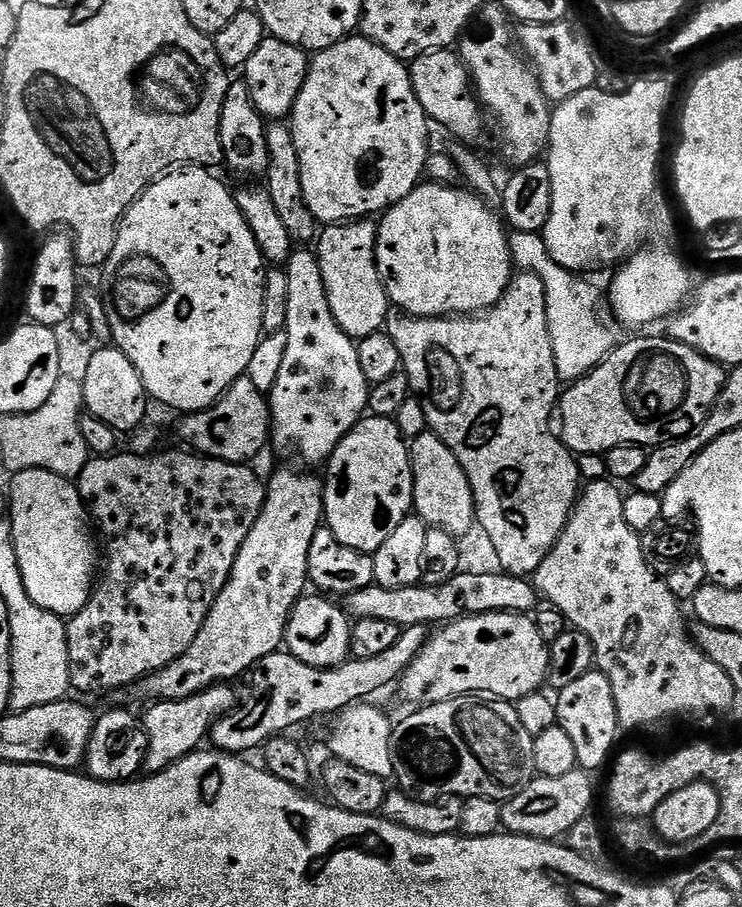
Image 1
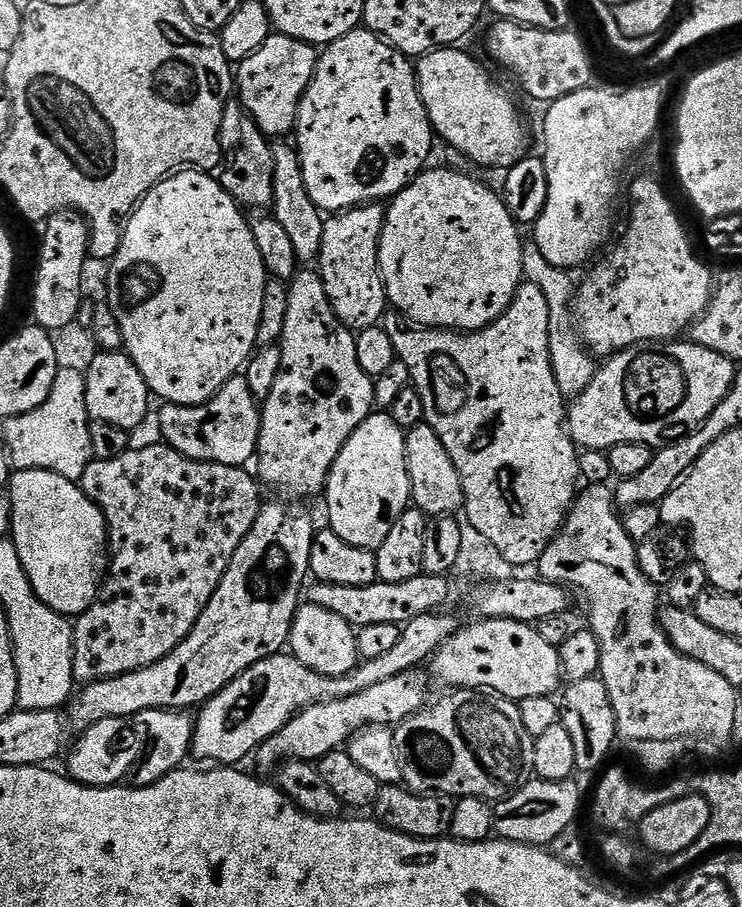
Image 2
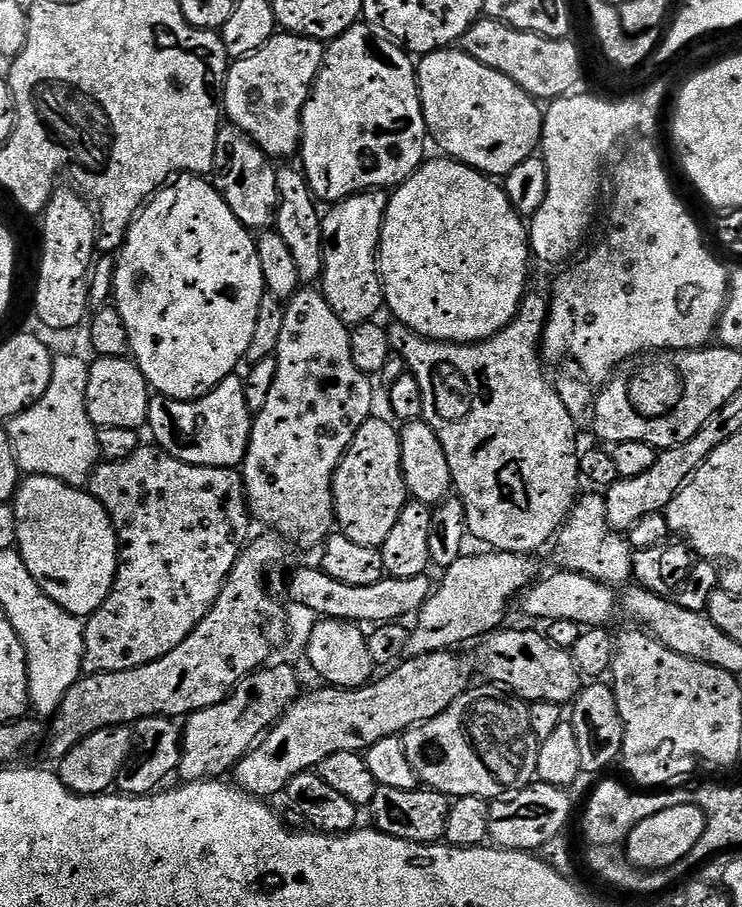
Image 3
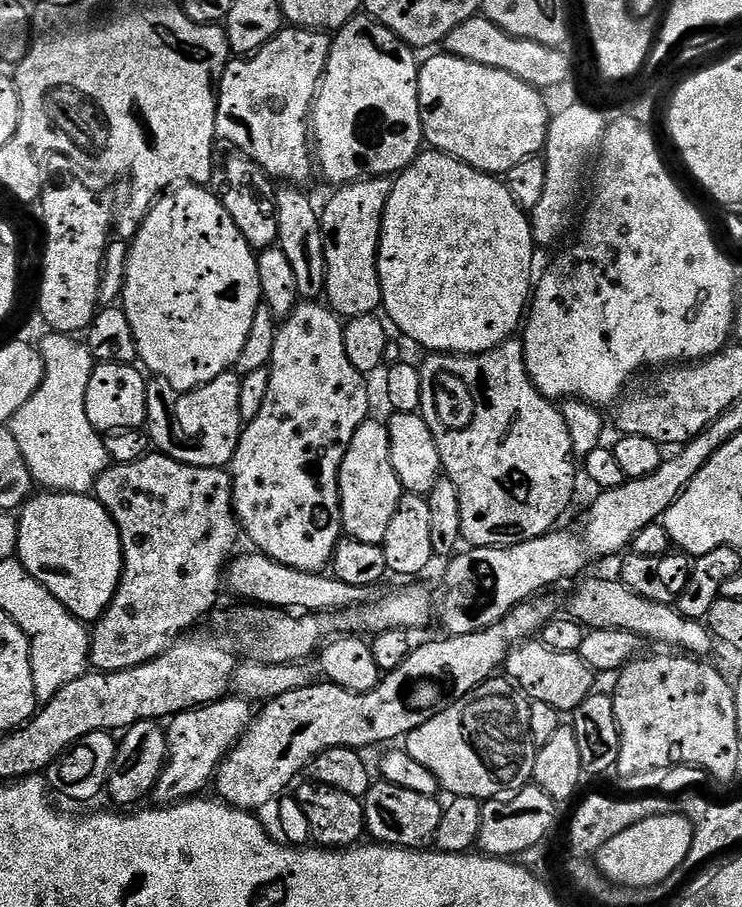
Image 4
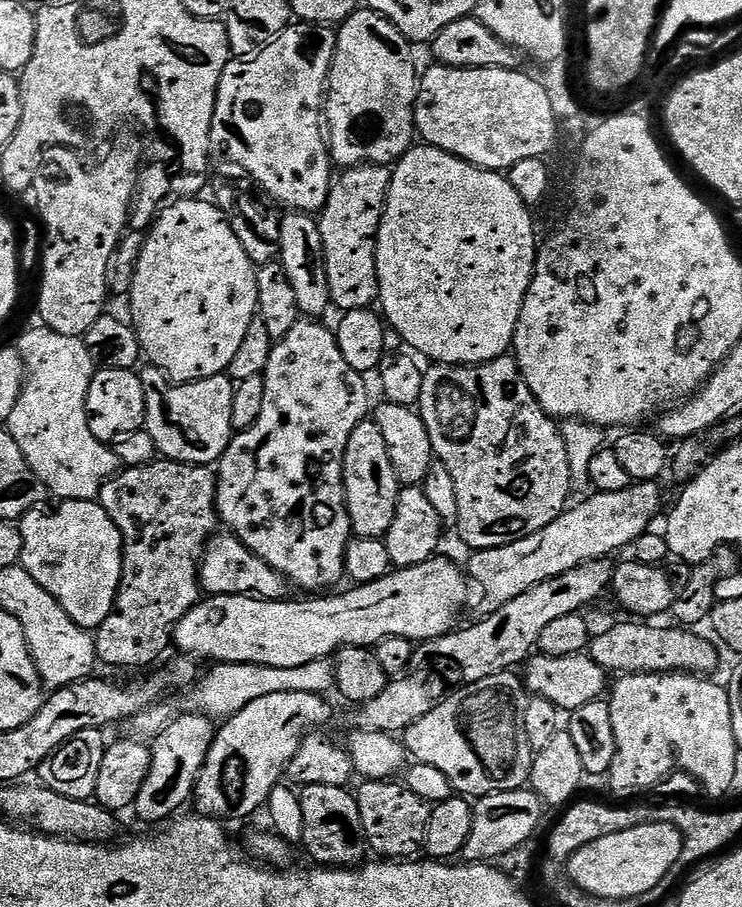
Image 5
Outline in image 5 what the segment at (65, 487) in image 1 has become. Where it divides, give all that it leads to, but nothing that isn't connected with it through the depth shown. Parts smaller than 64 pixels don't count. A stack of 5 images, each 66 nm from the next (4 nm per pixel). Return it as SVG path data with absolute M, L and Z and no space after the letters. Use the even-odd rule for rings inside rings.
M65 500L53 512L32 509L18 521L22 534L20 564L78 622L95 630L112 612L124 569L124 543L118 526L96 500Z

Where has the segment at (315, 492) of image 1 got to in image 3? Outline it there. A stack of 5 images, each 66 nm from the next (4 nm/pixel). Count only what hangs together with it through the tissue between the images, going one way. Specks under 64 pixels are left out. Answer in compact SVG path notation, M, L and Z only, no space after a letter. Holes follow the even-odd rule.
M264 534L251 541L236 559L236 565L230 570L223 590L218 594L214 606L198 622L198 626L191 632L170 654L150 662L146 666L138 666L134 670L118 670L117 672L103 672L93 676L85 675L62 698L62 702L51 717L52 724L52 752L53 757L66 755L82 738L94 734L103 728L119 728L132 726L141 720L148 720L151 716L165 718L187 718L193 712L206 710L229 696L233 688L245 676L265 667L272 656L272 644L276 644L284 636L284 612L280 604L272 600L268 588L264 585L264 575L268 568L280 564L284 560L284 537L275 534Z

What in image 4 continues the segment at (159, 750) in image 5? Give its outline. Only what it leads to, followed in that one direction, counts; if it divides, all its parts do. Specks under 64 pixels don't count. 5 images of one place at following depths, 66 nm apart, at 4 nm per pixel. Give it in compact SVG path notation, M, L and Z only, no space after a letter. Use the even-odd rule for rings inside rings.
M225 698L202 708L180 712L167 721L168 761L164 764L158 782L152 787L150 800L153 805L178 804L185 798L196 798L204 787L213 783L216 769L228 751L239 744L254 719L254 708L247 699Z

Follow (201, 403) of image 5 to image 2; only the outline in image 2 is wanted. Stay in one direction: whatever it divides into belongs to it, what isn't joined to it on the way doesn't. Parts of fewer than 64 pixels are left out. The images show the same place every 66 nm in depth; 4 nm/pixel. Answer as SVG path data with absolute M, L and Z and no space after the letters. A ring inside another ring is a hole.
M243 374L231 376L226 382L226 386L222 386L222 390L218 390L218 394L212 400L207 400L205 404L169 404L163 405L164 409L160 412L160 432L163 443L169 444L174 450L178 450L178 454L182 454L191 460L205 460L206 462L214 462L222 466L234 466L235 468L243 468L249 462L248 459L253 459L256 456L256 447L258 446L258 438L260 437L260 414L262 411L261 405L254 398L254 394L250 394L250 386L246 382Z

